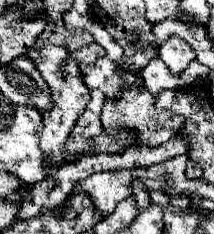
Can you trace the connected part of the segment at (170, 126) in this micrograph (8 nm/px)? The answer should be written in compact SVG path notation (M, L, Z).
M135 84L123 90L119 98L105 100L101 110L101 122L105 130L119 130L119 126L127 126L127 130L139 130L139 142L135 142L135 146L159 146L183 130L185 118L169 110L157 112L155 96L143 84Z

